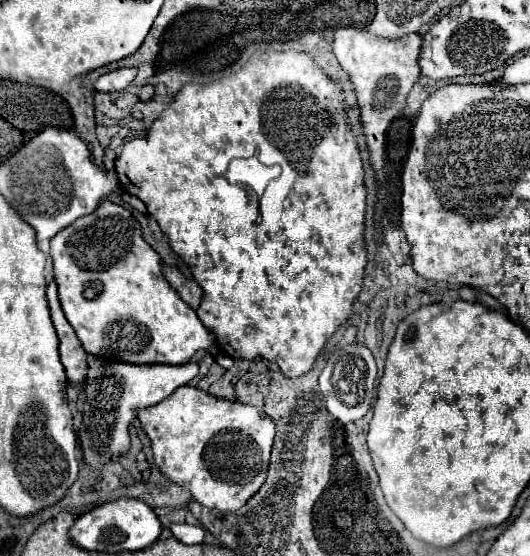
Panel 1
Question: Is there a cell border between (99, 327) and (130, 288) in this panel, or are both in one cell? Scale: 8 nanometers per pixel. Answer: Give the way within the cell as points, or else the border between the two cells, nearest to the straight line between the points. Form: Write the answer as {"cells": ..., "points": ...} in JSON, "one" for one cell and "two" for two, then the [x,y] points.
{"cells":"one","points":[[102,314]]}

